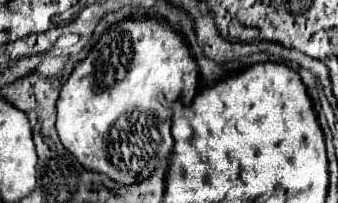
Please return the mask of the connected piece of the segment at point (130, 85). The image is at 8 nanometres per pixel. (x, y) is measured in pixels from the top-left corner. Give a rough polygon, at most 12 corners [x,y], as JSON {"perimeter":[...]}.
{"perimeter":[[127,19],[57,99],[63,147],[121,185],[173,149],[199,71],[181,33]]}

